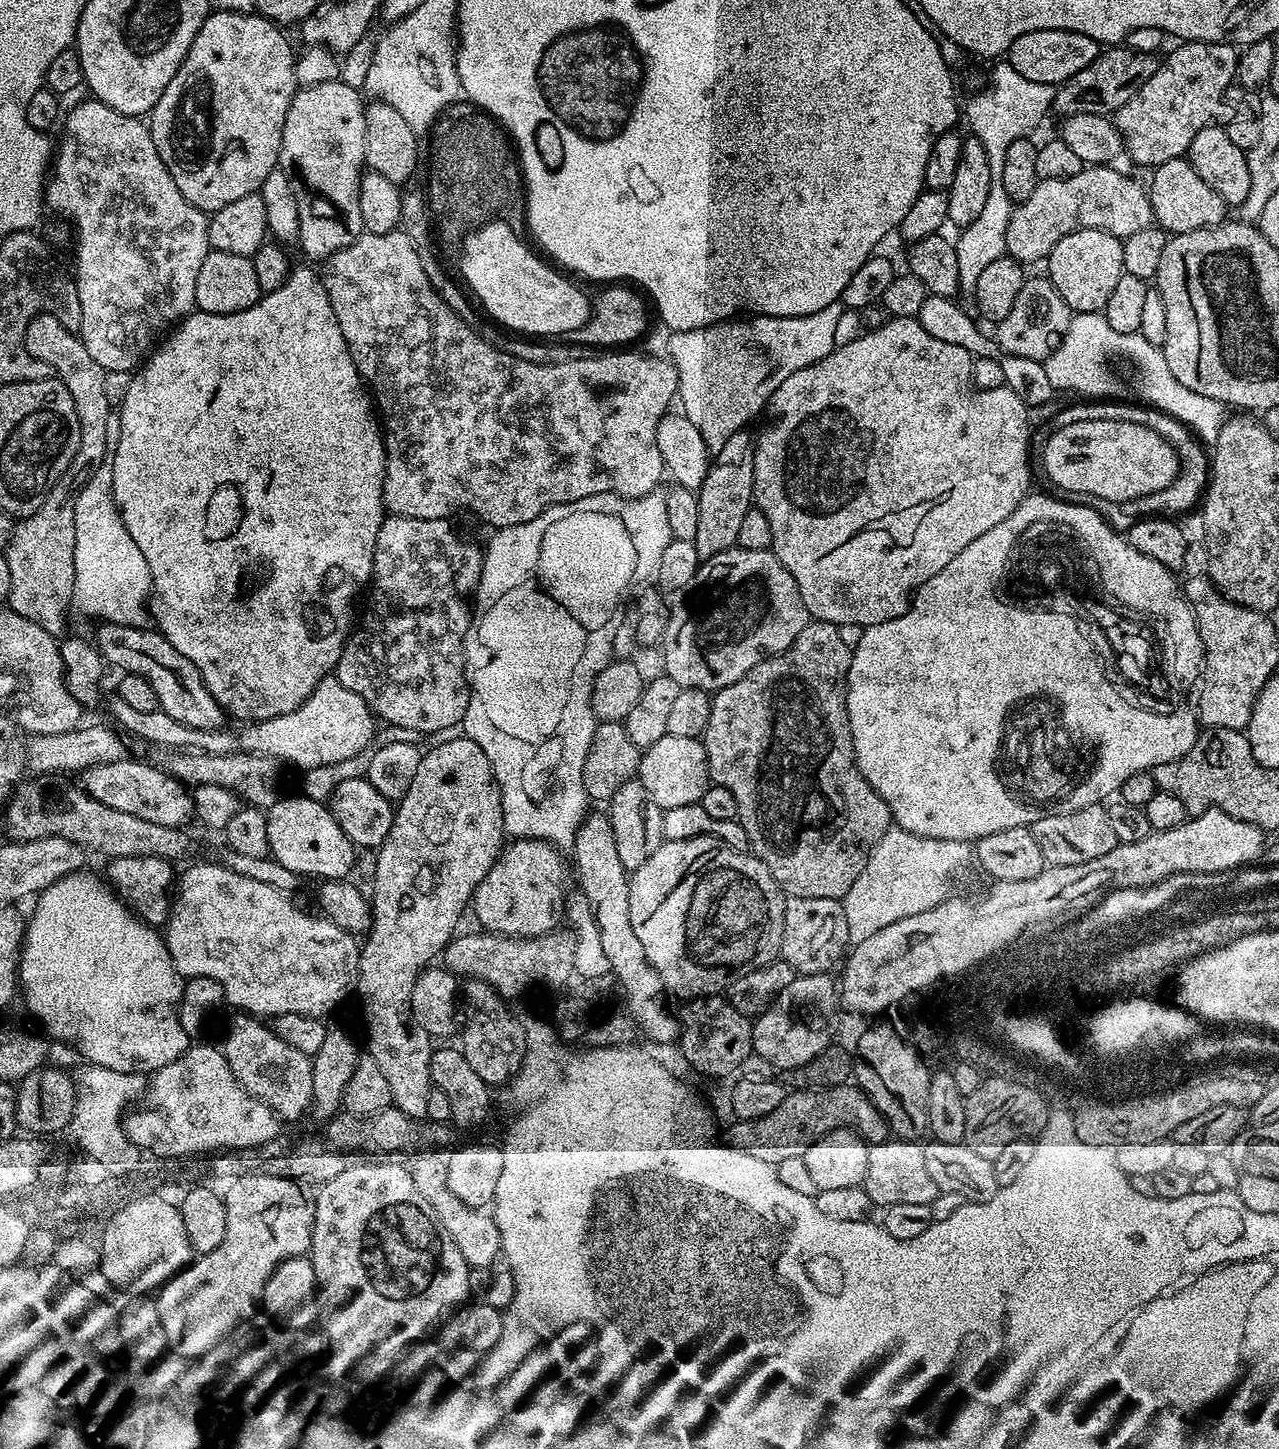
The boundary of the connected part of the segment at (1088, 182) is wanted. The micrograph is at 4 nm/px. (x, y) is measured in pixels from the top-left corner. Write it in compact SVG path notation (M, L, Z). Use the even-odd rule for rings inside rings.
M1086 166L1081 172L1074 174L1074 178L1041 180L1034 186L1030 198L1019 201L1013 207L1010 226L1006 226L1006 253L1021 264L1031 266L1035 260L1043 261L1047 258L1054 246L1058 246L1058 242L1071 232L1089 228L1123 238L1138 230L1153 227L1153 224L1152 203L1143 183L1131 180L1126 173L1119 172L1116 166Z

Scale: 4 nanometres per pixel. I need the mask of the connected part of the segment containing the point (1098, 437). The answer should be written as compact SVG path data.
M1091 420L1061 424L1044 444L1044 472L1064 492L1081 492L1081 497L1126 502L1166 490L1180 472L1180 455L1175 446L1154 430L1129 420Z

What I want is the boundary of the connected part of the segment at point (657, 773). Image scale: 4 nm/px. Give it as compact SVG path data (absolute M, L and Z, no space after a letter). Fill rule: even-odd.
M670 735L658 738L654 746L641 751L638 779L642 782L642 786L646 786L650 802L654 802L659 808L700 803L702 794L706 794L710 783L703 739L678 738Z

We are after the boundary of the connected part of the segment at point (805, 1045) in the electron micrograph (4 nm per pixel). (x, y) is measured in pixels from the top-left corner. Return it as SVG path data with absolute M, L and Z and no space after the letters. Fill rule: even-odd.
M829 973L798 974L771 1007L753 1021L753 1053L783 1070L797 1070L806 1058L816 1057L830 1045L838 1046L843 1033L860 1032L867 1026L865 1017L843 1008L837 983Z

